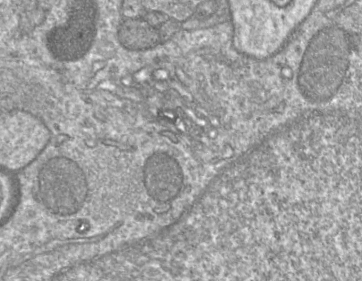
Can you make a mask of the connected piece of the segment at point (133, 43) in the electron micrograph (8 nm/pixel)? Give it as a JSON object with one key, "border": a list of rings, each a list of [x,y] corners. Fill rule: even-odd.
{"border":[[[141,17],[124,18],[118,31],[118,39],[126,48],[140,50],[156,45],[159,34],[157,29]]]}

